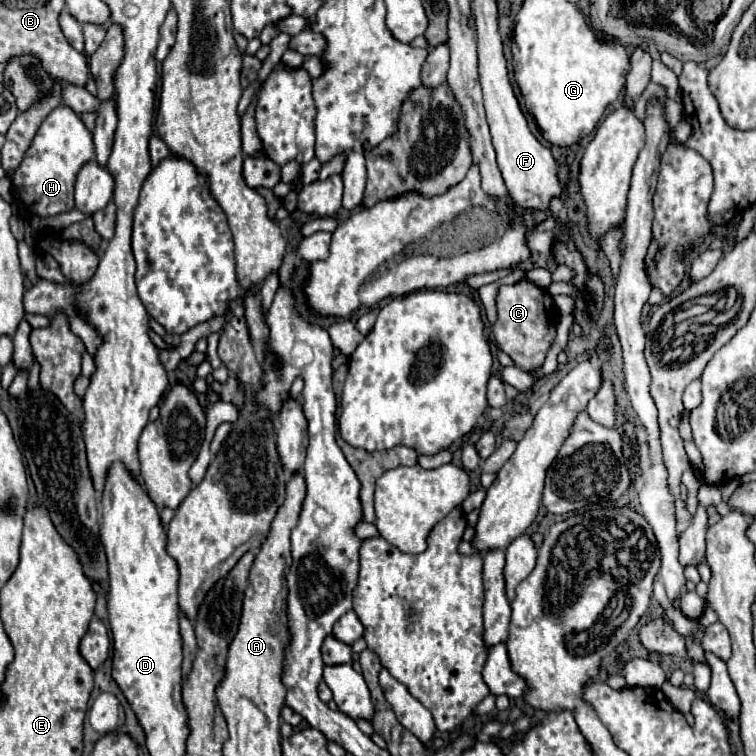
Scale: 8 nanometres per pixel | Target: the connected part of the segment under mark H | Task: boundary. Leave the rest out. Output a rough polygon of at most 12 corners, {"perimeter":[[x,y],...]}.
{"perimeter":[[65,105],[37,129],[13,175],[21,219],[75,209],[93,135]]}

